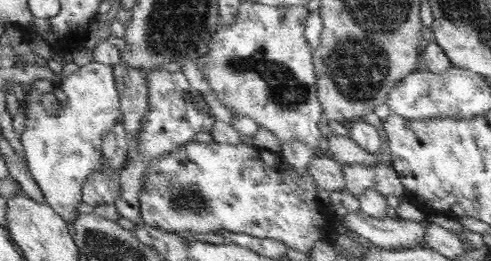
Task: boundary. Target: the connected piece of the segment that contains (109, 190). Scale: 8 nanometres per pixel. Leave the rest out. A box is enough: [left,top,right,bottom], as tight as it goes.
[81,172,121,205]

